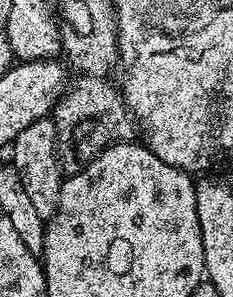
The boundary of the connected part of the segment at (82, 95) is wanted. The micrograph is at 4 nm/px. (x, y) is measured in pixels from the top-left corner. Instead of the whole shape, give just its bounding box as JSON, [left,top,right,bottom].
[51,74,135,173]

